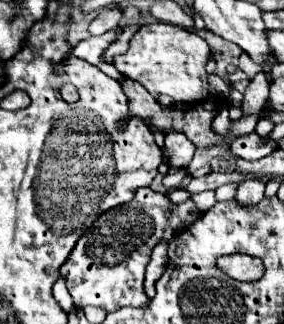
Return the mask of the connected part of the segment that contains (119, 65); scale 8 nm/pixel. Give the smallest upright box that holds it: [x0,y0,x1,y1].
[112,23,208,101]

